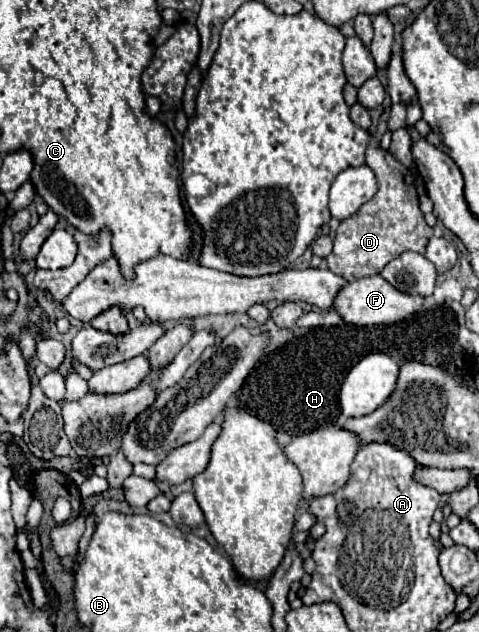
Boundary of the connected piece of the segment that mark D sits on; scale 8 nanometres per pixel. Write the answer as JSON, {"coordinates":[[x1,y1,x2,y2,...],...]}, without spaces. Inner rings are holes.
{"coordinates":[[389,110,383,112,377,132,365,152,365,164,375,172,379,190,377,194,347,222,341,222,337,228,337,236,333,242,333,252,327,256,327,264,333,272,343,276,345,280,357,280,365,276,381,274,381,270,403,252,425,254,427,242,433,238,433,228,427,226,423,212,419,210,419,200,415,192,415,176,405,168,399,160,395,160,387,150,379,146,381,136,387,132,385,122,389,118]]}

